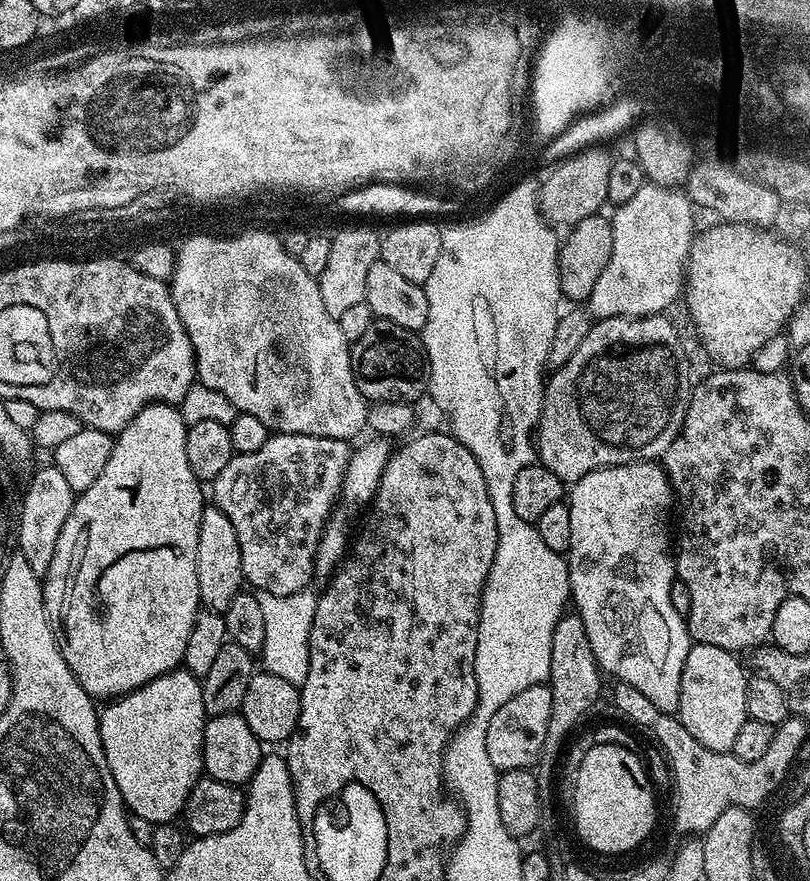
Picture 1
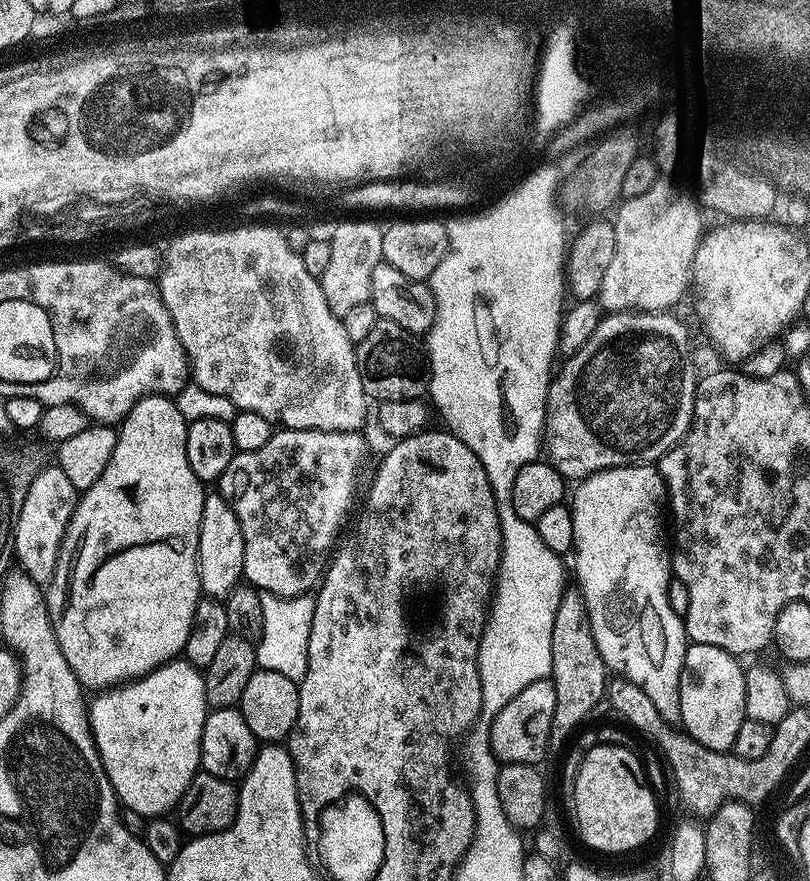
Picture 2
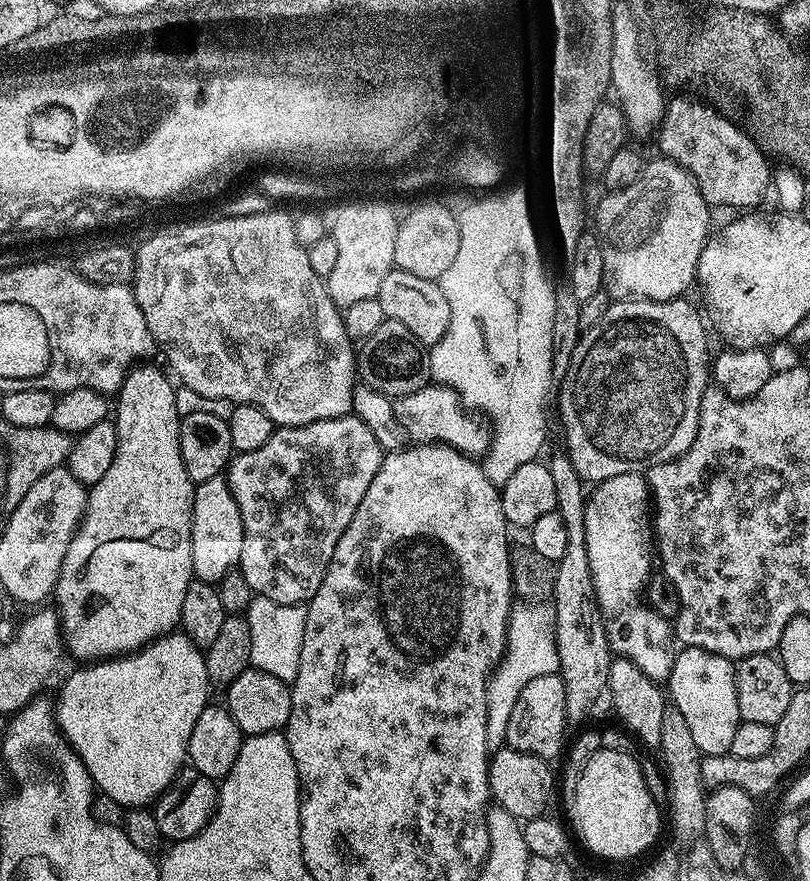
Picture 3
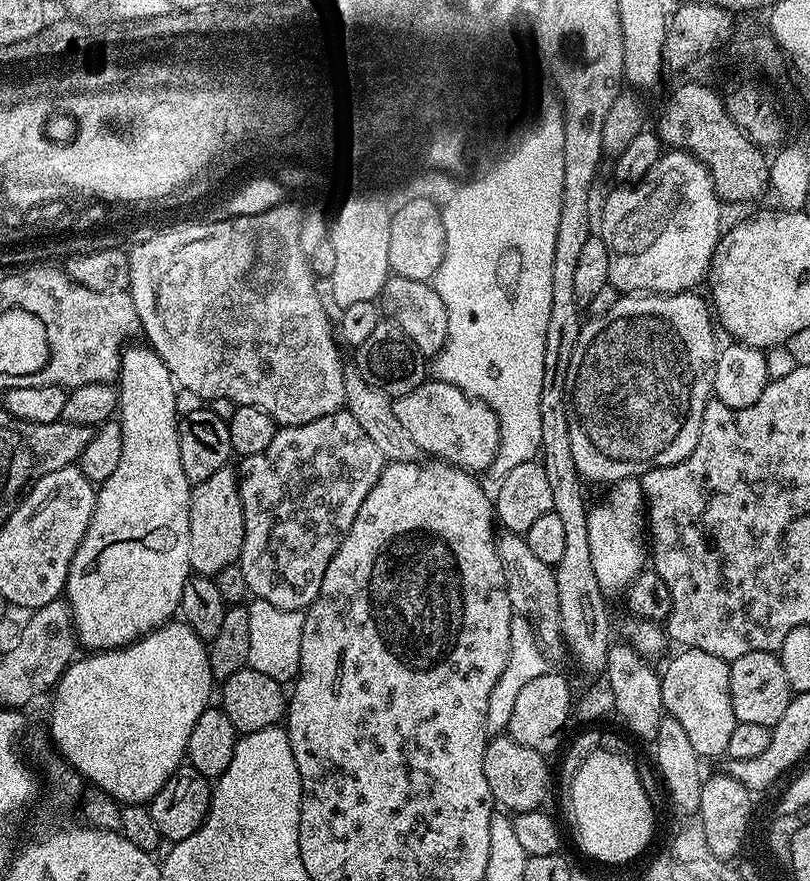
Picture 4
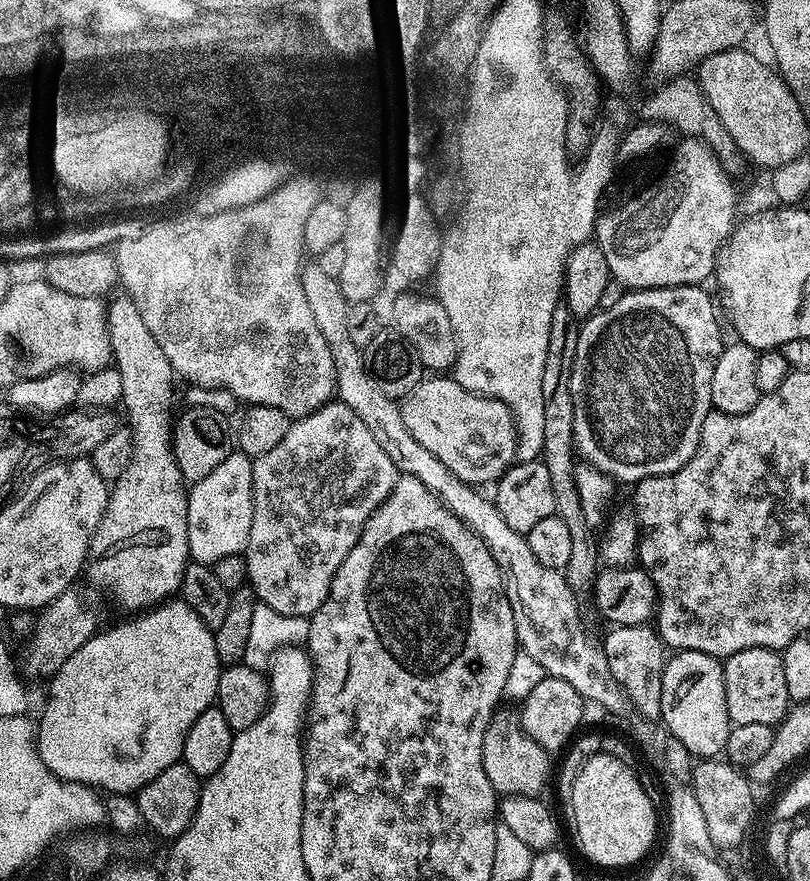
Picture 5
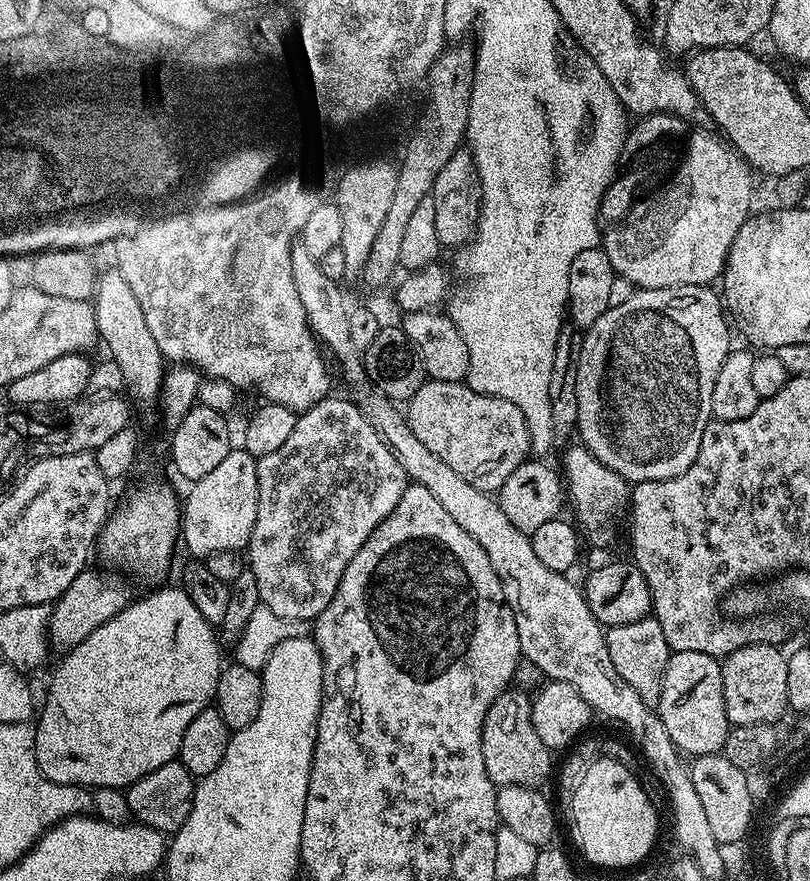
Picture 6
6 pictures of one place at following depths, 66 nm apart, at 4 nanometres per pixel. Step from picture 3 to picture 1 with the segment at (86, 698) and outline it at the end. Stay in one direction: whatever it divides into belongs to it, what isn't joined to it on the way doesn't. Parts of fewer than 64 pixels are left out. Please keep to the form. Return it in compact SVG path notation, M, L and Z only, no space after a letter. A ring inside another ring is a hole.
M173 670L162 674L158 678L154 678L149 684L144 684L141 688L136 688L134 691L127 692L126 695L105 704L108 705L102 708L98 716L100 722L100 741L104 747L106 762L110 766L110 774L114 774L114 782L124 799L125 809L134 815L141 815L142 818L148 819L154 825L173 823L183 813L186 798L197 780L200 779L204 767L204 725L206 717L204 707L202 706L200 680L197 677L191 676L187 670Z

